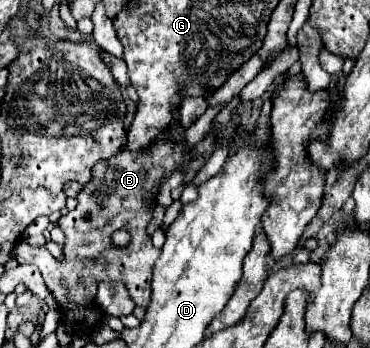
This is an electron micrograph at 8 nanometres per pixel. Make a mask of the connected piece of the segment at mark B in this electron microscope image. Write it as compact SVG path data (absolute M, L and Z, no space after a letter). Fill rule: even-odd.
M167 132L165 140L157 140L153 146L147 148L147 152L143 154L131 154L131 152L117 152L111 160L107 162L97 162L93 166L93 178L87 186L83 186L81 194L77 196L79 204L75 210L71 210L69 214L61 216L59 220L59 228L63 230L65 234L65 248L63 248L63 258L65 262L59 262L51 256L51 252L47 252L45 246L41 248L35 248L35 246L29 246L25 240L19 242L17 246L17 262L31 262L35 264L43 278L45 278L45 284L47 288L53 292L53 296L57 298L59 302L59 310L61 310L61 322L71 330L71 332L85 332L85 330L97 330L101 320L103 320L103 312L99 310L99 306L95 304L95 292L97 292L97 284L99 282L123 282L125 286L129 286L131 290L131 298L135 304L139 306L147 306L149 304L149 298L151 298L151 290L149 290L149 282L151 282L151 274L153 274L153 264L155 260L159 258L159 250L151 244L145 228L147 224L151 222L151 212L153 208L149 206L151 202L151 188L155 182L163 184L169 174L179 166L183 164L183 168L187 168L187 162L189 162L189 156L191 156L191 148L185 146L185 142L179 142L175 144L171 140L171 134ZM107 184L107 190L101 190L101 186ZM119 228L125 228L127 232L131 232L131 244L127 248L113 248L111 246L111 234Z

